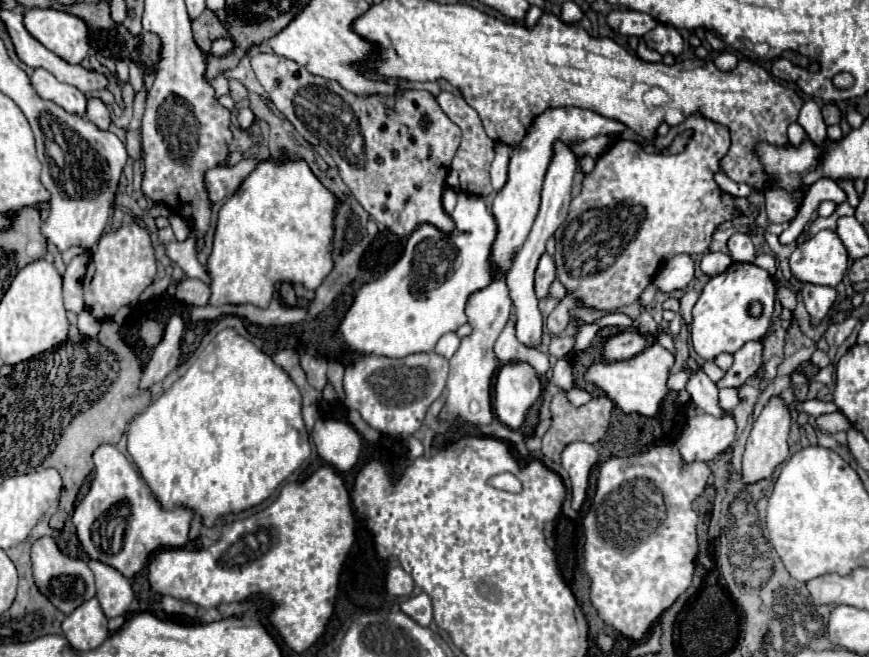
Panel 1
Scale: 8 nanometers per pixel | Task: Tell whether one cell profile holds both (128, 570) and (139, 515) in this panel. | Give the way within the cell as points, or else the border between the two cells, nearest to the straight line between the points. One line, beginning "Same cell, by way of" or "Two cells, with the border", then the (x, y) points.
Same cell, by way of (129, 569)

